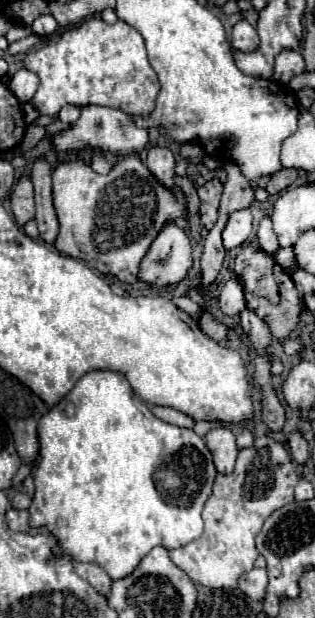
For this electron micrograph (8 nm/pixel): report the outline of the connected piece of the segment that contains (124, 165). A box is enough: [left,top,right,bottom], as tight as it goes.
[53,154,187,284]

